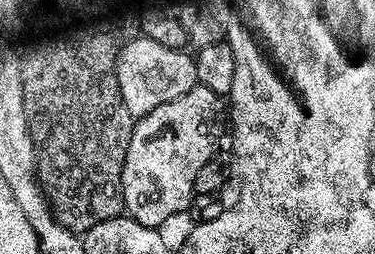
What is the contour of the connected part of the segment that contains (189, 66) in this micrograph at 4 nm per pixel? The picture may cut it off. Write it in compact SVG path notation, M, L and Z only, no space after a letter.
M142 35L134 37L132 36L120 49L115 62L115 74L121 87L121 95L125 99L125 107L129 107L132 117L138 119L149 115L153 107L161 107L161 103L181 99L185 91L196 85L197 67L190 52L165 47L165 43L157 43Z

